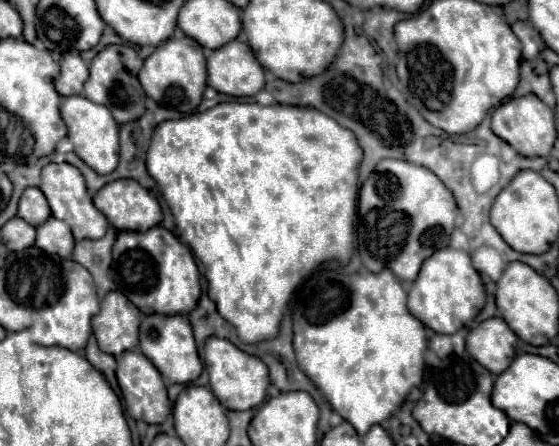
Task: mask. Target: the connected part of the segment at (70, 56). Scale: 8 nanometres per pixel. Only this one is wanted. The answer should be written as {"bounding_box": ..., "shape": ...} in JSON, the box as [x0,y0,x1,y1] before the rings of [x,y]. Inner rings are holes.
{"bounding_box":[55,50,89,96],"shape":[[[69,50],[61,56],[61,74],[55,80],[55,88],[61,96],[83,94],[83,84],[89,78],[89,66],[83,62],[77,50]]]}

